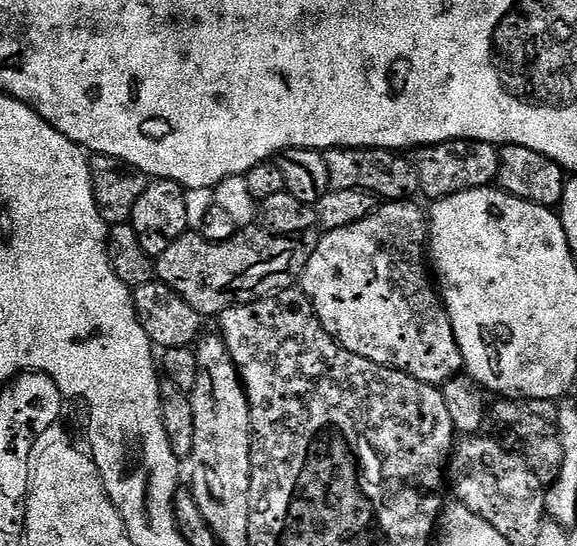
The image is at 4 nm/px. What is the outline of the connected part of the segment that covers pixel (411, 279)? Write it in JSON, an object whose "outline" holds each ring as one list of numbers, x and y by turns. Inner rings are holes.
{"outline":[[414,200,386,202,385,204,379,205,374,213,369,214,364,220,360,220,356,224,348,224,348,228,336,228,335,230,325,231,325,233,319,237,316,248,312,252,312,256,306,265,304,289,306,295,310,298,310,302,314,305,314,311,322,327,348,352,352,352,356,356,364,356,364,360,372,360,381,366,391,366,393,370,402,370,405,374,410,374,413,378,421,382,445,384,463,369,464,363,446,307,441,304,436,305,435,291,432,289,432,286,432,291,430,291,430,286,426,283,425,270,428,270,428,214,425,209,421,210,416,203,417,201],[433,310,434,326,426,326,430,322,430,313,432,313]]}

